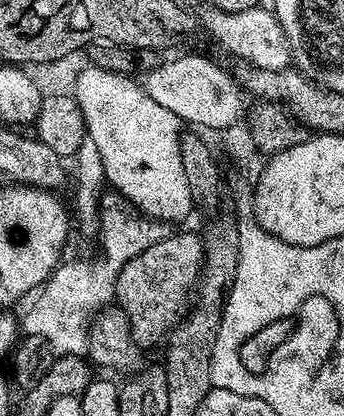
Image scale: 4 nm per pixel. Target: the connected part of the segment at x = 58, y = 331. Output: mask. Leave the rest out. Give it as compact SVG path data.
M116 191L103 193L100 213L101 253L95 254L94 257L81 257L70 265L58 265L49 280L28 302L29 310L26 311L25 318L22 316L19 321L20 332L25 337L47 339L54 354L62 357L79 357L86 352L91 322L114 300L117 276L122 267L131 259L135 259L139 251L147 251L151 243L161 241L167 235L166 226L162 222L137 212L130 201Z

